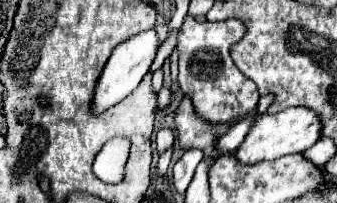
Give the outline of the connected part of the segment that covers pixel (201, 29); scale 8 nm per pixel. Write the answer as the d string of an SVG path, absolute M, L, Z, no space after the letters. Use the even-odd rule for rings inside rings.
M187 17L179 33L179 85L185 95L191 97L197 113L213 123L235 123L237 119L251 113L259 101L257 85L239 73L237 65L229 57L229 47L241 39L245 25L235 19L227 21L207 21L197 23L193 17Z

